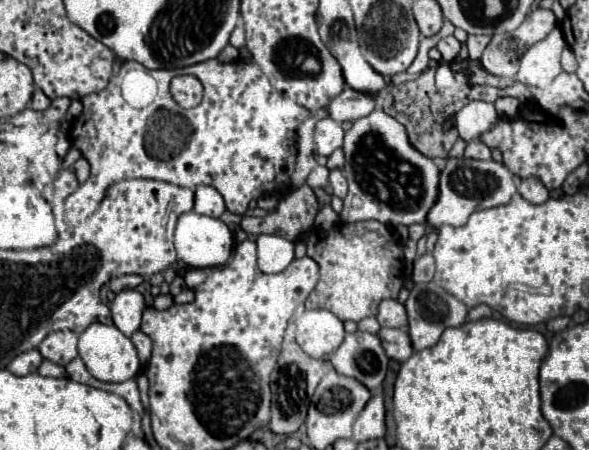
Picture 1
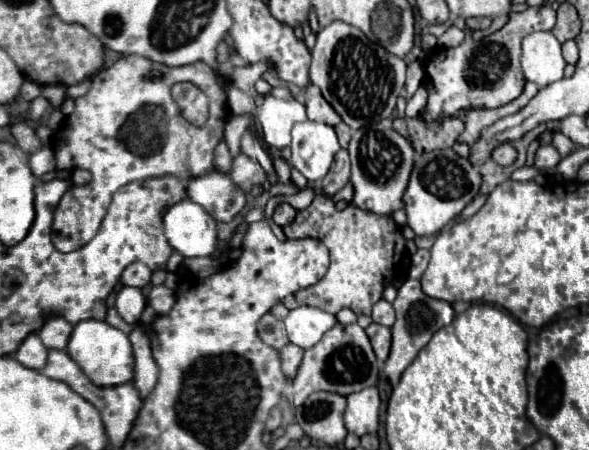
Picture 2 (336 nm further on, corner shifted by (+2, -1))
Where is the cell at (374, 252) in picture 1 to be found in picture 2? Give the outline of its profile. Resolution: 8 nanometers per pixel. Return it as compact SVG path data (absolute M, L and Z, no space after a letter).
M316 194L312 204L306 210L296 214L296 220L284 228L288 238L316 238L322 240L330 250L330 268L326 276L296 294L288 295L283 303L289 310L298 306L314 306L330 314L338 314L342 308L350 308L354 314L370 314L372 306L382 298L384 288L394 280L394 272L403 269L400 265L404 251L394 248L406 248L406 240L401 235L392 216L378 216L372 212L364 212L352 204L348 204L342 212L334 208L334 202Z

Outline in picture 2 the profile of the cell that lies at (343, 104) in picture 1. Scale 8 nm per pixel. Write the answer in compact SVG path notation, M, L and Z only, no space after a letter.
M310 86L306 90L306 110L308 110L308 118L316 120L316 122L324 122L328 126L336 126L340 124L340 114L324 100L322 92L316 86Z

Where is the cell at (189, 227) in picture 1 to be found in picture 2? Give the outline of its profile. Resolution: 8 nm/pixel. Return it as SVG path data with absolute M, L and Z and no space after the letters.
M188 198L166 212L164 232L170 246L184 258L212 256L218 248L216 220Z

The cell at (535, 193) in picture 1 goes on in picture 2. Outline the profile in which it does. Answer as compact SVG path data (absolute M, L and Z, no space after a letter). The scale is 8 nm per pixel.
M540 146L536 150L536 160L534 160L534 168L538 170L548 170L548 168L554 168L560 160L560 154L554 146Z

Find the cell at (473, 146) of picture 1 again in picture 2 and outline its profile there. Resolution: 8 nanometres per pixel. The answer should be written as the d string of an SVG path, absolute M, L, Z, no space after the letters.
M500 144L492 150L492 160L500 166L510 166L516 160L516 150L510 144Z

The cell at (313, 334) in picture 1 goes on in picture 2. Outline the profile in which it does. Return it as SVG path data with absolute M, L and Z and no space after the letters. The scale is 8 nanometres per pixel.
M298 306L294 310L290 310L290 314L284 320L286 324L286 332L292 344L308 350L314 344L320 342L320 338L338 324L338 320L320 310L320 308L312 308L312 306Z

